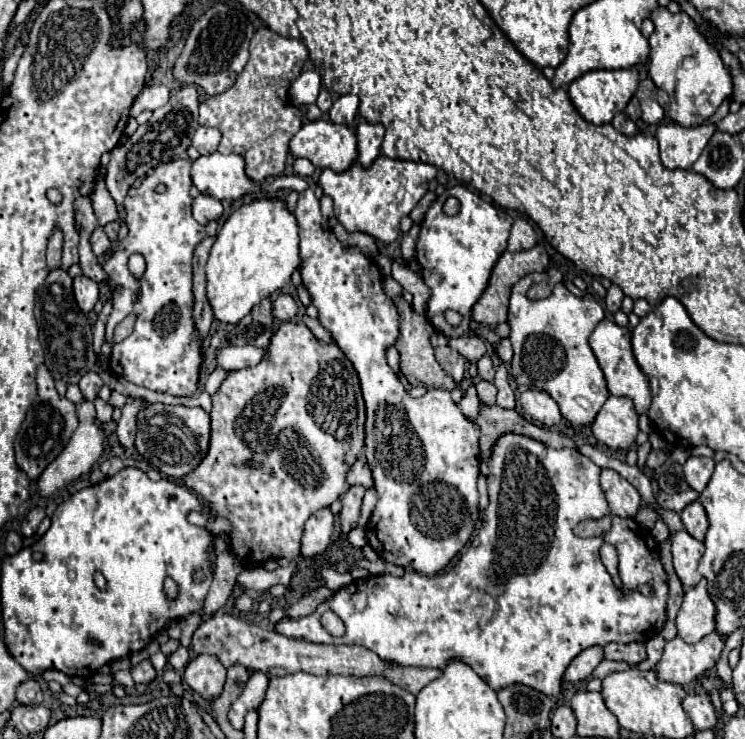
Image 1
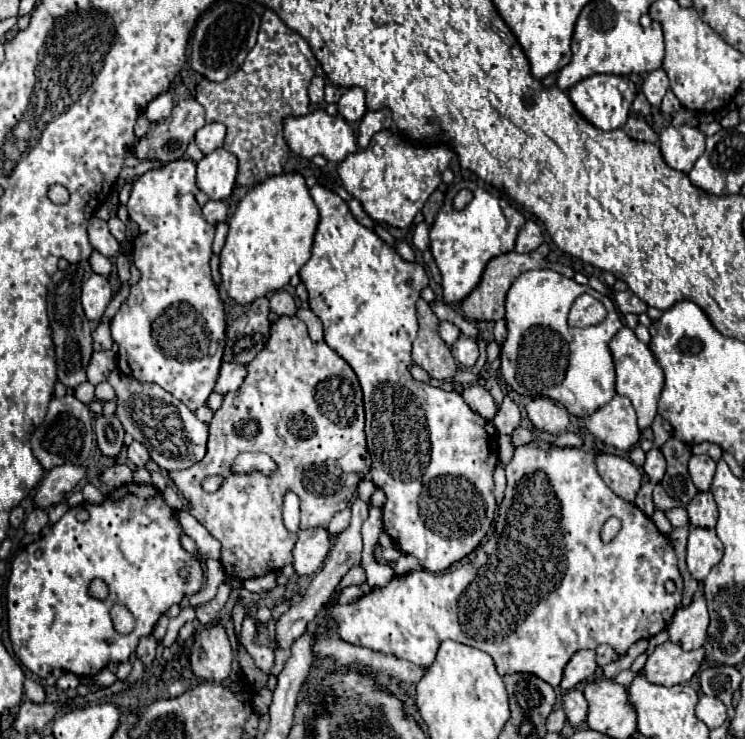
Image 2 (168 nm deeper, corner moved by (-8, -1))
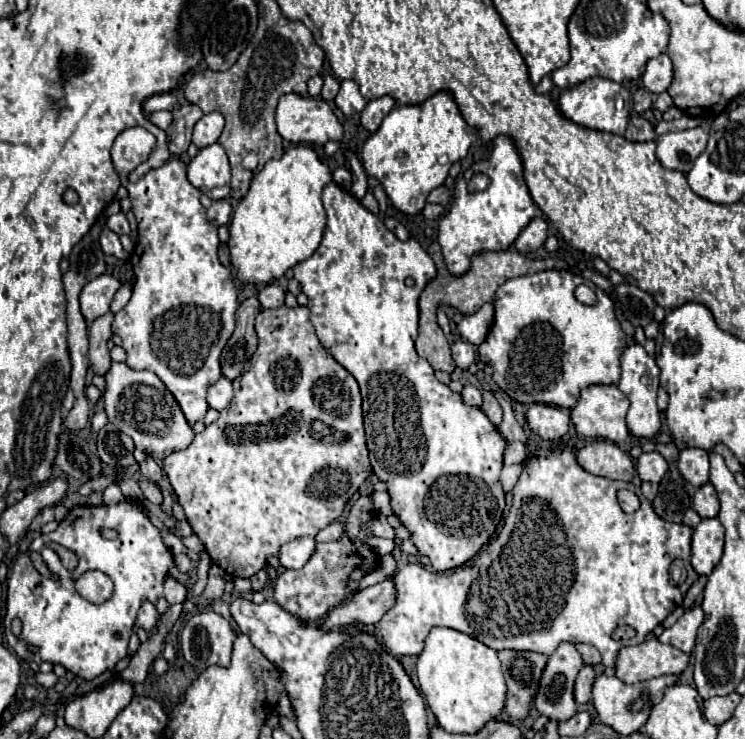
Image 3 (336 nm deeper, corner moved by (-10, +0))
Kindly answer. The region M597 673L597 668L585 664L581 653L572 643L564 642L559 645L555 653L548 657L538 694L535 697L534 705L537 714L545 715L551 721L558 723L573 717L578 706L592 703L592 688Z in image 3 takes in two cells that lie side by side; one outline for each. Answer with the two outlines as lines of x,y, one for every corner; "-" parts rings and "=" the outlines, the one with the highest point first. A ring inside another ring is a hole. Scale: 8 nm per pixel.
564,642
548,657
543,672
535,708
537,714
551,721
562,722
573,717
578,710
572,694
577,675
586,666
581,653
572,643
=
590,665
581,668
579,675
577,675
577,679
575,680
574,692
572,694
572,697
574,697
578,706
592,703
592,688
597,673
597,668

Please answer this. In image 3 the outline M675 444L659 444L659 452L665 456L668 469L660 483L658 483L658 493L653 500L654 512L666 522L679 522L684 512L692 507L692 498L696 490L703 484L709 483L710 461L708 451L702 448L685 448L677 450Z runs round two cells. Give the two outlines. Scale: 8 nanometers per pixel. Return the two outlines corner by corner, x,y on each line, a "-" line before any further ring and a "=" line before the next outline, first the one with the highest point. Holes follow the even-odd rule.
659,444
659,452
665,456
668,469
660,483
658,483
658,493
653,500
654,512
666,522
679,522
684,512
692,507
692,498
697,487
693,486
683,478
677,468
677,460
680,451
675,448
675,444
=
685,448
680,450
677,468
683,478
699,489
709,483
710,461
708,451
702,448

